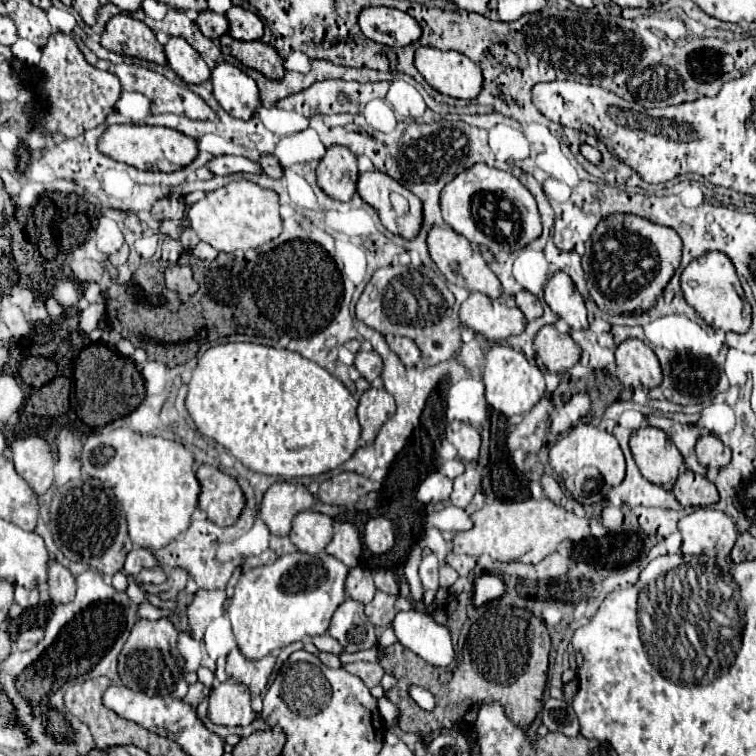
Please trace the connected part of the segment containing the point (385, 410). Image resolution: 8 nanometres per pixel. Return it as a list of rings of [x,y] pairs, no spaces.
[[[366,389],[358,399],[358,421],[362,427],[362,439],[370,443],[376,437],[378,429],[394,415],[394,411],[396,403],[386,393],[386,389]]]

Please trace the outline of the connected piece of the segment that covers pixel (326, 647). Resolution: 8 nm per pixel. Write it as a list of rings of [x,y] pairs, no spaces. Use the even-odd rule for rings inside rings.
[[[322,633],[322,635],[316,635],[312,637],[312,643],[320,649],[320,651],[326,651],[326,653],[332,653],[336,657],[342,655],[342,645],[330,635],[330,633]]]

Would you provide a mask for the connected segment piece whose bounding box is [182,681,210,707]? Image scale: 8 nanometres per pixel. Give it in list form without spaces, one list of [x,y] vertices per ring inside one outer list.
[[[196,681],[194,685],[190,685],[190,687],[188,687],[188,693],[184,695],[184,699],[182,699],[182,701],[190,703],[192,707],[196,707],[198,703],[202,703],[202,701],[208,697],[208,693],[210,693],[210,689],[208,689],[208,687],[204,687],[200,681]]]

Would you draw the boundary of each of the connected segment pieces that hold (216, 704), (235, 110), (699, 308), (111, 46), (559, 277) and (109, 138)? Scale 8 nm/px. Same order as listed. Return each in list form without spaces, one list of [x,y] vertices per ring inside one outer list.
[[[224,681],[208,697],[208,719],[216,725],[250,725],[256,713],[250,705],[250,691],[246,685]]]
[[[224,61],[216,65],[210,81],[214,85],[216,101],[228,115],[244,121],[256,115],[260,105],[260,91],[256,81],[244,71]]]
[[[710,251],[694,259],[682,273],[682,293],[694,311],[714,329],[746,333],[750,329],[750,305],[744,305],[744,291],[738,281],[736,269],[726,253]]]
[[[120,13],[108,21],[102,35],[102,47],[120,55],[166,65],[164,47],[158,43],[152,29],[126,13]]]
[[[556,273],[550,277],[544,299],[548,307],[564,319],[572,329],[586,329],[588,317],[586,317],[586,305],[582,295],[578,295],[578,289],[574,287],[572,279],[566,273]]]
[[[112,125],[98,141],[98,149],[114,161],[132,165],[144,171],[172,173],[190,165],[198,155],[198,141],[170,127],[156,125]]]

